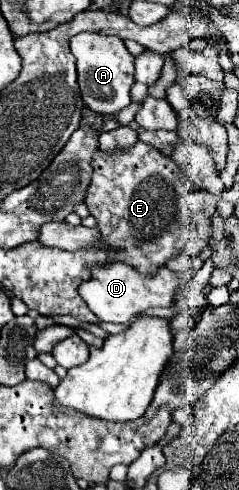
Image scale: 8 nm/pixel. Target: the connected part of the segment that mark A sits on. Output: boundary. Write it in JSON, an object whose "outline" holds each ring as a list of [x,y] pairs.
{"outline":[[[77,33],[71,37],[71,53],[77,59],[77,83],[81,89],[83,103],[97,113],[117,113],[131,103],[129,89],[133,85],[133,67],[135,59],[123,45],[123,41],[115,35],[103,33]]]}

